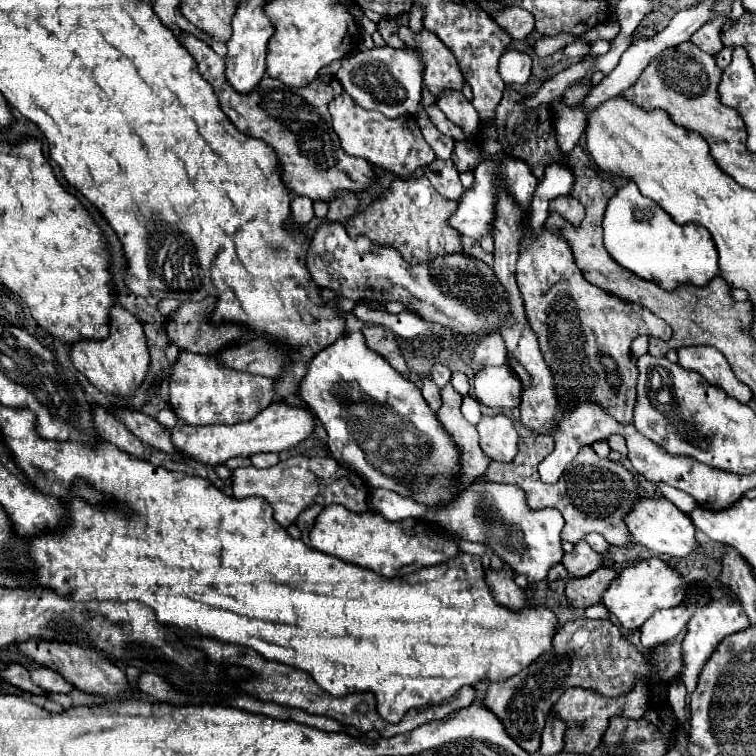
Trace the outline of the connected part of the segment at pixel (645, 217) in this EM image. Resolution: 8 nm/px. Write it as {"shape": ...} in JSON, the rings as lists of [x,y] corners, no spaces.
{"shape":[[[629,179],[607,203],[605,219],[605,249],[609,255],[641,279],[655,281],[663,289],[675,289],[679,283],[703,287],[719,273],[717,249],[711,233],[701,225],[677,225],[653,199],[643,197],[637,185]]]}

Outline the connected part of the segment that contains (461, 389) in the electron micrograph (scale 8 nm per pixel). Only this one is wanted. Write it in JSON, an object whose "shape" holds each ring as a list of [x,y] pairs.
{"shape":[[[460,372],[452,373],[452,378],[450,383],[453,385],[456,391],[458,391],[462,396],[466,396],[469,393],[470,385],[466,375]]]}

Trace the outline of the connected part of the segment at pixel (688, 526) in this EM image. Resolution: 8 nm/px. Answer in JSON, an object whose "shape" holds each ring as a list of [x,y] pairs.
{"shape":[[[641,497],[633,503],[629,513],[625,515],[625,525],[631,533],[631,537],[647,547],[649,551],[655,551],[657,555],[669,555],[669,557],[687,557],[691,553],[699,553],[697,541],[695,541],[695,527],[681,509],[677,509],[669,499],[665,497]]]}

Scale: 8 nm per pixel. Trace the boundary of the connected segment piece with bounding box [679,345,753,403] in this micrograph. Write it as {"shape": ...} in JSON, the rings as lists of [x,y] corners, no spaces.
{"shape":[[[711,345],[681,347],[679,365],[683,369],[693,369],[693,371],[701,373],[711,385],[721,387],[729,397],[737,399],[739,403],[749,403],[749,399],[753,397],[751,389],[735,379],[723,353]]]}

